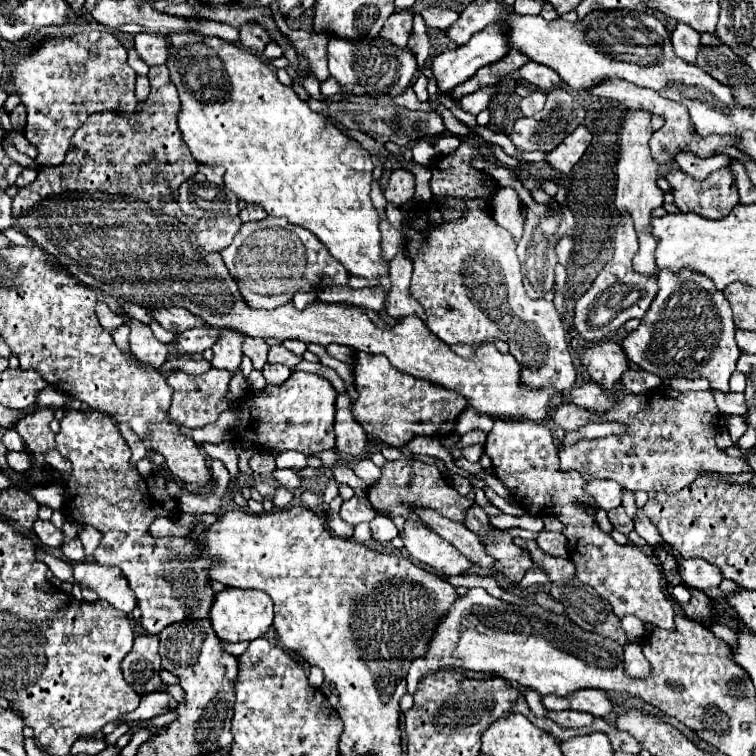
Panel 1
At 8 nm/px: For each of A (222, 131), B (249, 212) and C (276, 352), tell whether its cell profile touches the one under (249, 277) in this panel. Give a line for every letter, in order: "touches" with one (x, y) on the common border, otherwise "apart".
A: touches (315, 236)
B: touches (255, 220)
C: apart

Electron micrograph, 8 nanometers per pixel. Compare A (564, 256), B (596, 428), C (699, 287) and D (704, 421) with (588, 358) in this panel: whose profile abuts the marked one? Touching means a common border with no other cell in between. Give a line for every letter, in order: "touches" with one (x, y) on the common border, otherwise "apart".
A: apart
B: apart
C: touches (624, 351)
D: touches (613, 387)

